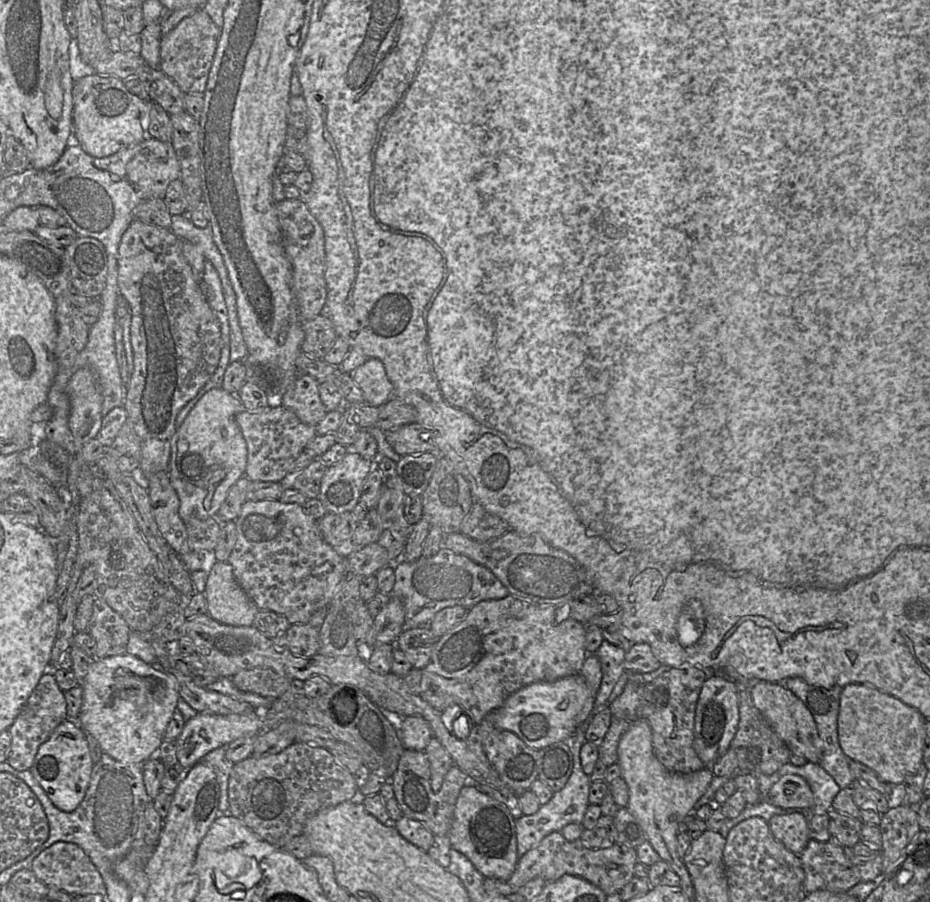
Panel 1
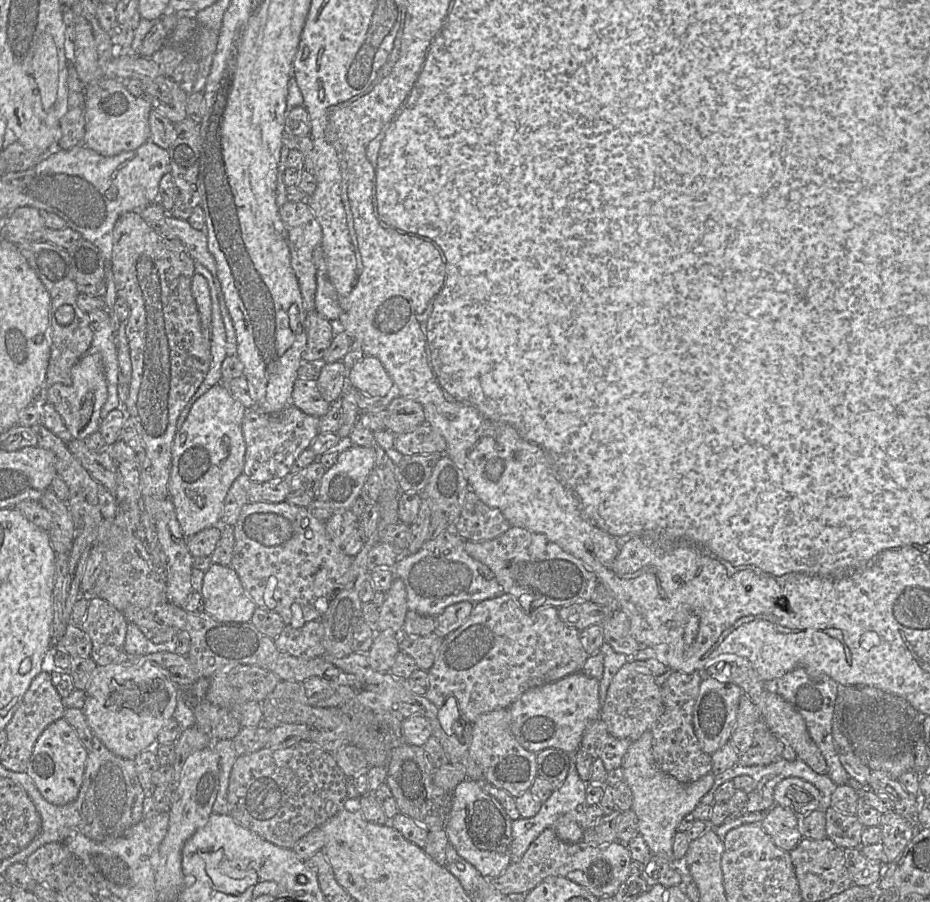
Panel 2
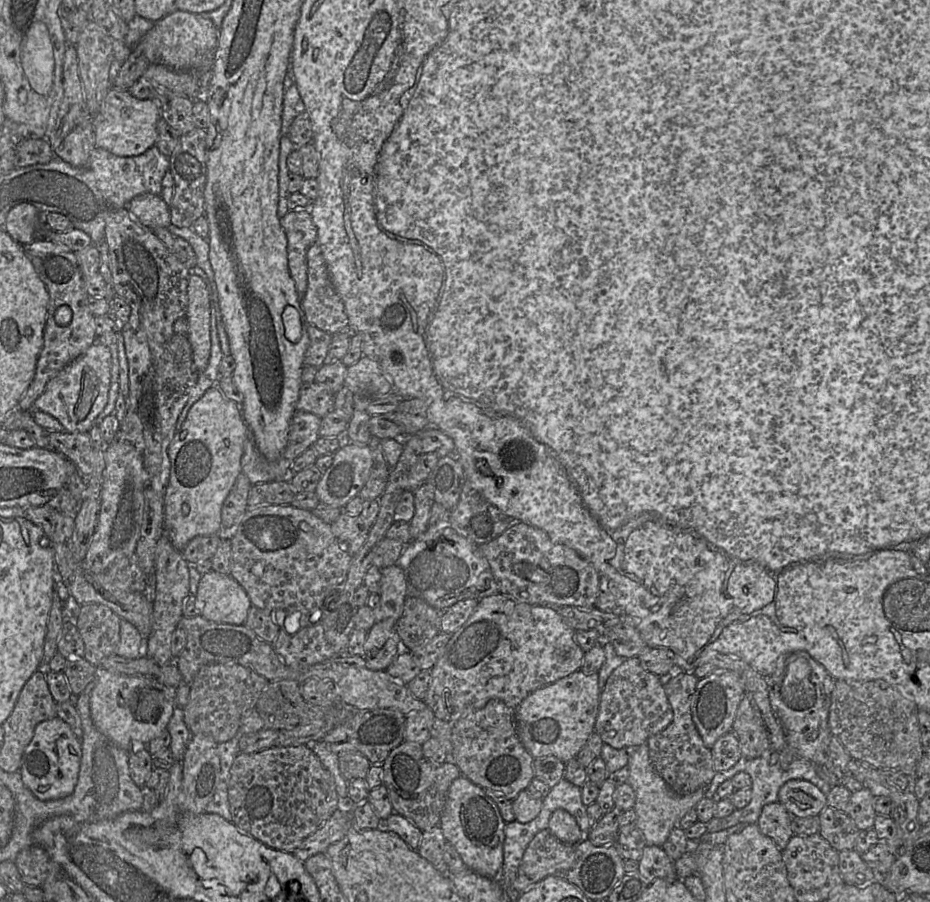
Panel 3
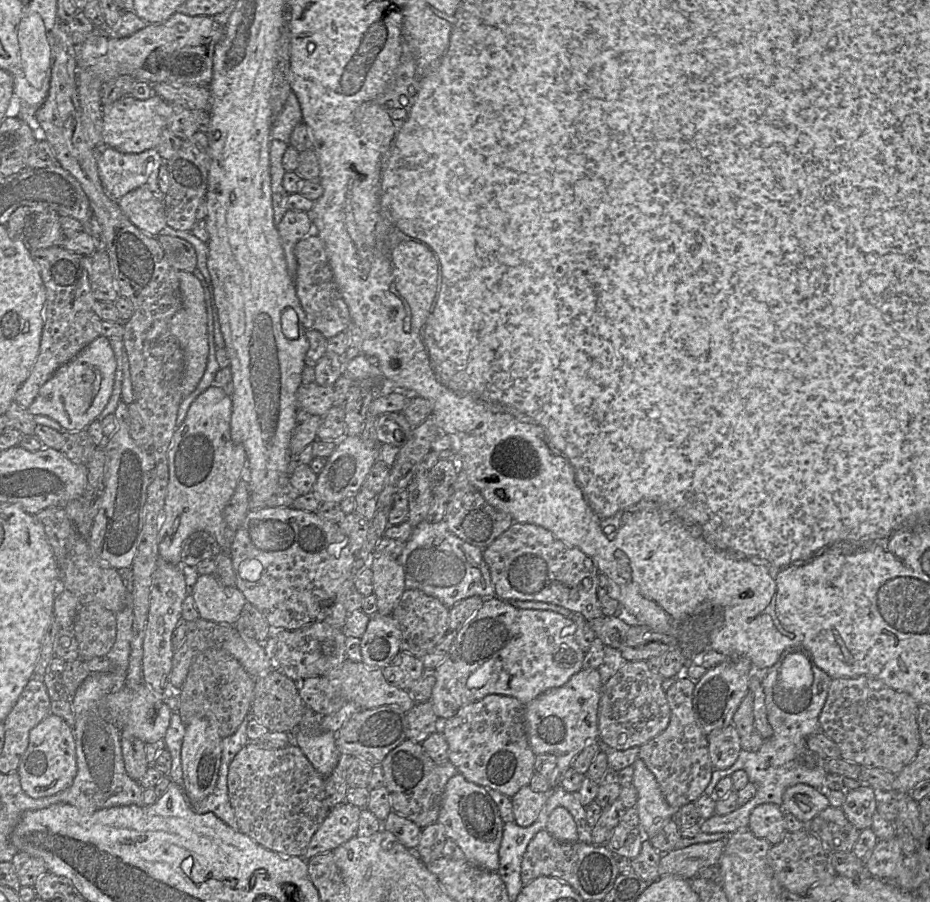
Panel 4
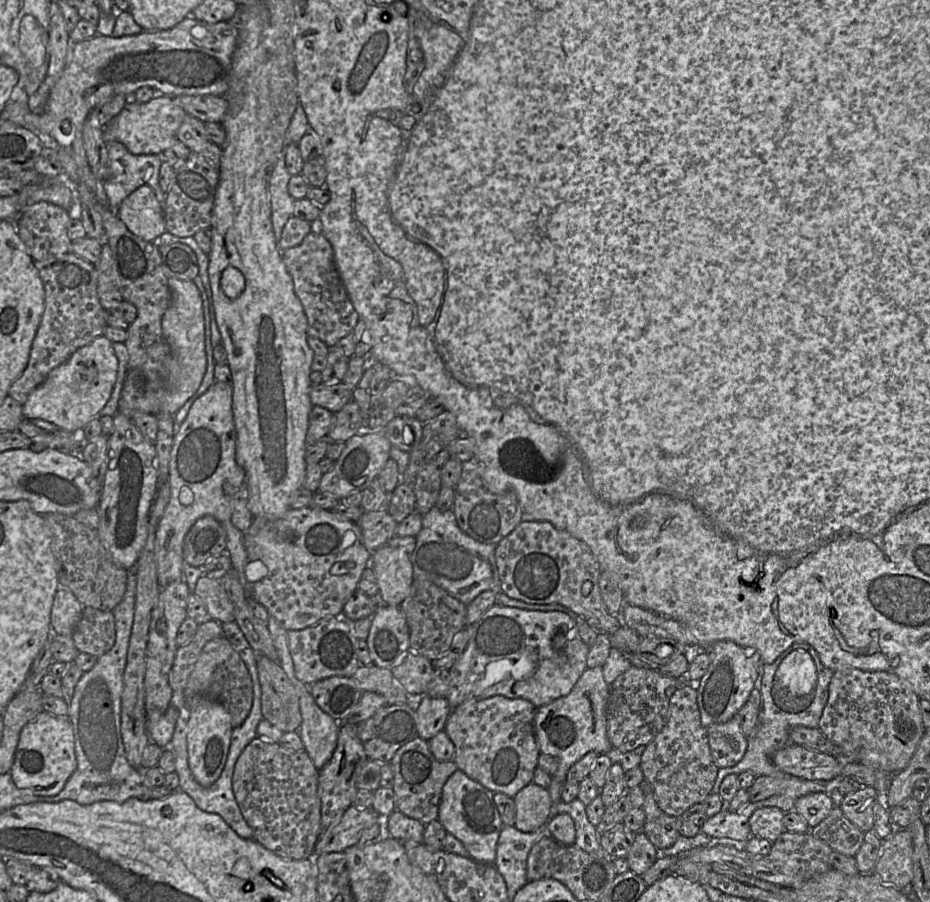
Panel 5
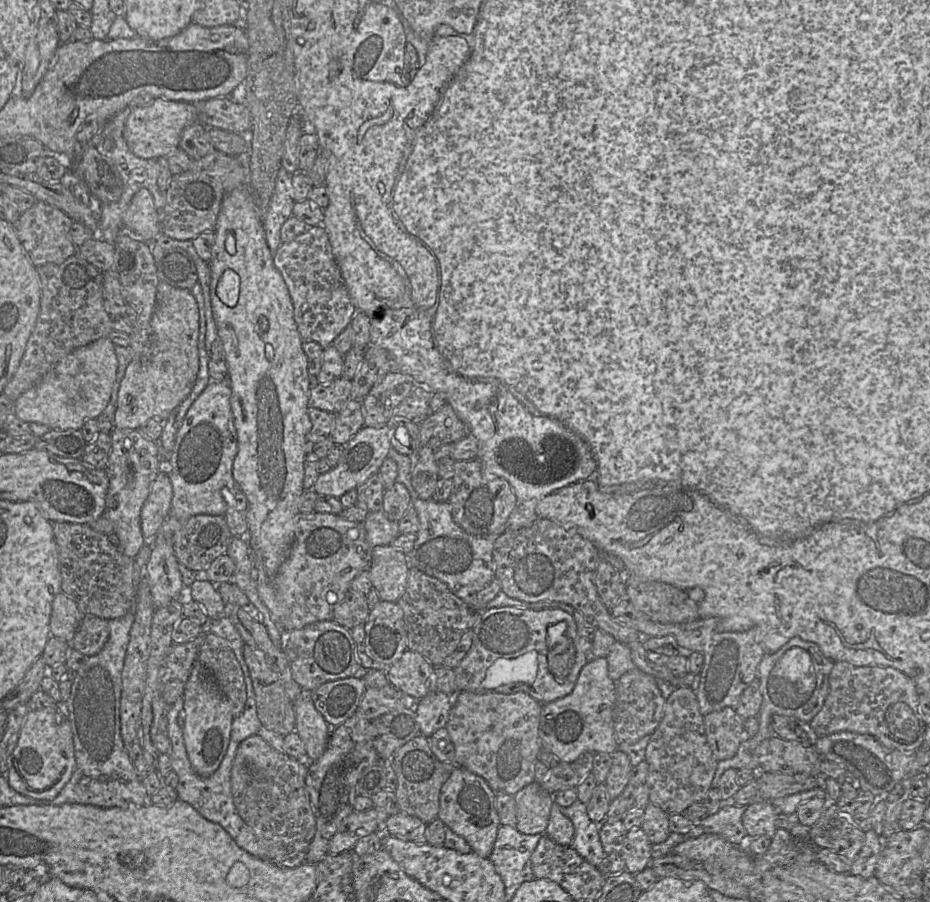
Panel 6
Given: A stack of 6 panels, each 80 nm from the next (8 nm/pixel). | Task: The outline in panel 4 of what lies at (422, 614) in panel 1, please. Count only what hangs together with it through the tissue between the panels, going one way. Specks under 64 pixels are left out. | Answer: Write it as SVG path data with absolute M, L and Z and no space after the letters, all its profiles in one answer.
M424 520L419 523L396 560L403 567L407 590L420 590L449 609L471 596L483 599L496 597L490 571L483 558L483 549L456 536L445 520Z

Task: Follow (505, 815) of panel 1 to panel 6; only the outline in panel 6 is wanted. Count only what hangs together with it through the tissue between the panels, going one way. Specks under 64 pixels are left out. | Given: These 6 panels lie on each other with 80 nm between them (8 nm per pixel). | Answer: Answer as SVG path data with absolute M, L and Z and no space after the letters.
M456 766L442 785L437 819L456 835L463 837L472 851L489 858L500 824L495 804L495 792L480 776Z

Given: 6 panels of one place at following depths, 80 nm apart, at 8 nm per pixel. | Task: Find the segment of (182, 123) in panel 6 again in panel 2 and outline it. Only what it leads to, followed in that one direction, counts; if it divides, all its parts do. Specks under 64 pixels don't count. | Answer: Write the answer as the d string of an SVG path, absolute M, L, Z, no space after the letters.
M104 77L85 86L86 132L83 144L103 156L135 150L150 140L149 114L153 107L148 98L132 95L125 82L115 77Z

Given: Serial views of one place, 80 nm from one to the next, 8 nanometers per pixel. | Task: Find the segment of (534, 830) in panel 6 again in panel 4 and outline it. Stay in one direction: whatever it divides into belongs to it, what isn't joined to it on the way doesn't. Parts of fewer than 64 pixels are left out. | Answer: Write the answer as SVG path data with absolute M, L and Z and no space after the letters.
M529 785L523 786L511 797L515 822L521 827L532 825L539 817L548 794L533 791Z

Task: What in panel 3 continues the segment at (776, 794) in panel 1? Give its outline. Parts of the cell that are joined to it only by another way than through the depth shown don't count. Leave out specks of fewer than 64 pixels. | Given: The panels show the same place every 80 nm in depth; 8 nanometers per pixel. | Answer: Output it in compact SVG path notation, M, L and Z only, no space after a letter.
M789 780L779 789L778 802L799 818L818 816L827 806L826 795L807 780Z

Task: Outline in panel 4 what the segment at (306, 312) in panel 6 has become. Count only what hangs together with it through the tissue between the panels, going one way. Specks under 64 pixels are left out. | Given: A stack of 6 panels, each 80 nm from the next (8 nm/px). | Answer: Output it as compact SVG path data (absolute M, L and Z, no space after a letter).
M316 233L307 235L297 243L295 255L297 259L295 286L298 299L306 314L305 330L316 330L327 340L349 331L352 327L350 309L335 280L323 240Z

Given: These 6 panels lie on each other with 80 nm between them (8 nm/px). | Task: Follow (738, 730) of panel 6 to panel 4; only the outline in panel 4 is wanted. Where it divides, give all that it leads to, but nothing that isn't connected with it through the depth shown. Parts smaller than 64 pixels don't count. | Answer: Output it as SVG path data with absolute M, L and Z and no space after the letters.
M733 724L707 735L710 760L714 769L731 767L742 751L740 736Z

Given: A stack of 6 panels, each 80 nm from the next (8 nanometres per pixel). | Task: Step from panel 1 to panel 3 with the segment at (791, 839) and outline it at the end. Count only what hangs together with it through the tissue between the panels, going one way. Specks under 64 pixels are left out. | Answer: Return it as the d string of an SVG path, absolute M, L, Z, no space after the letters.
M766 804L758 818L757 825L762 834L770 837L780 850L783 850L794 835L791 829L792 815L783 804Z

